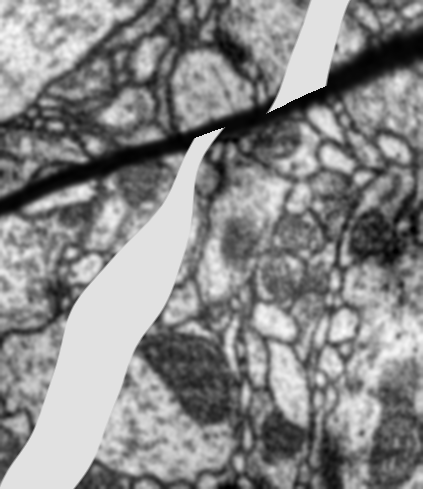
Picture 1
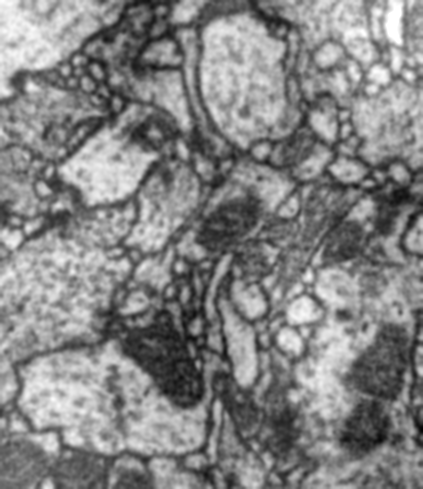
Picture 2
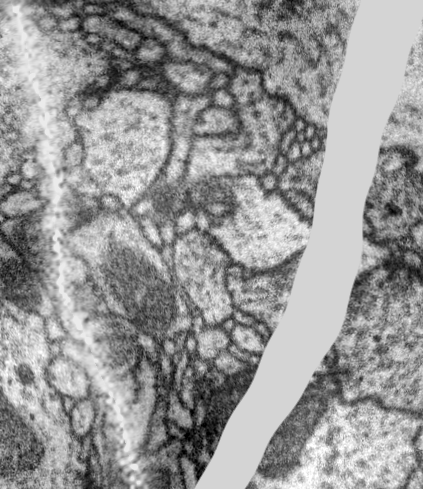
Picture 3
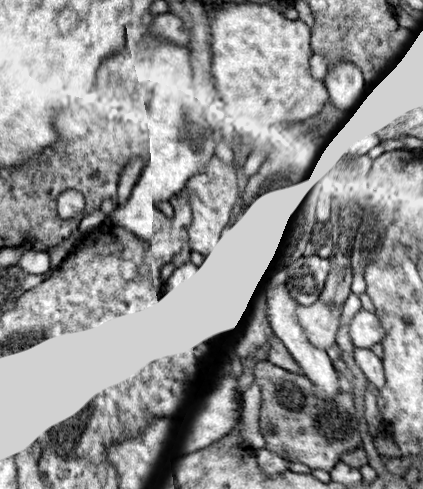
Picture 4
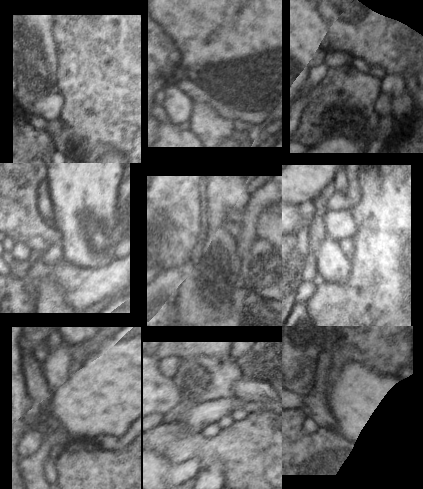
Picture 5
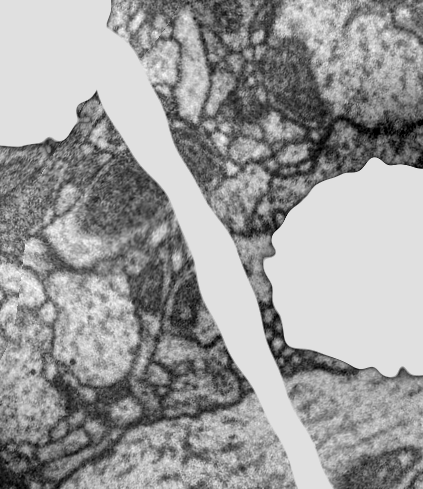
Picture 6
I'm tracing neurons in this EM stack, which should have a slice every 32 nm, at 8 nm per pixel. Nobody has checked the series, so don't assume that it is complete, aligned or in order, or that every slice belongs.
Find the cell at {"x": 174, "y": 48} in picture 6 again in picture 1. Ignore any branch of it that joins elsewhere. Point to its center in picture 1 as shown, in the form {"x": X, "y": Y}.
{"x": 270, "y": 321}

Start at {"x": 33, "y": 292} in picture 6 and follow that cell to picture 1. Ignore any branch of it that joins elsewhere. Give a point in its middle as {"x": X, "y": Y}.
{"x": 321, "y": 116}

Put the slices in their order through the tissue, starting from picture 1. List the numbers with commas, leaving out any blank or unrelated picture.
1, 5, 2, 3, 4, 6

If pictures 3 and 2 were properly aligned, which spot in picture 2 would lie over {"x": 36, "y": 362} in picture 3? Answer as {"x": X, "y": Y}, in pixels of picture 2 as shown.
{"x": 329, "y": 303}

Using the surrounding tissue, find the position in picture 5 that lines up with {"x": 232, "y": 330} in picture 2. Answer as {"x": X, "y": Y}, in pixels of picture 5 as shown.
{"x": 285, "y": 181}

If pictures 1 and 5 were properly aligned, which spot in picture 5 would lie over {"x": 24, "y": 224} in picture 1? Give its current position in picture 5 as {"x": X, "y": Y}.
{"x": 115, "y": 139}

